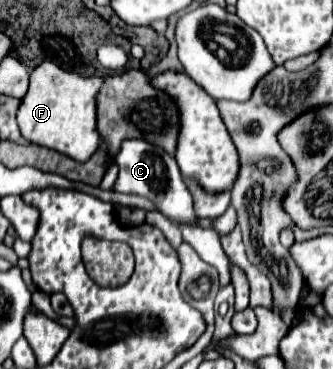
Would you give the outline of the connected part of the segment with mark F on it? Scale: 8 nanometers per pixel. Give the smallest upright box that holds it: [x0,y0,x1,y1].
[17,62,101,162]

